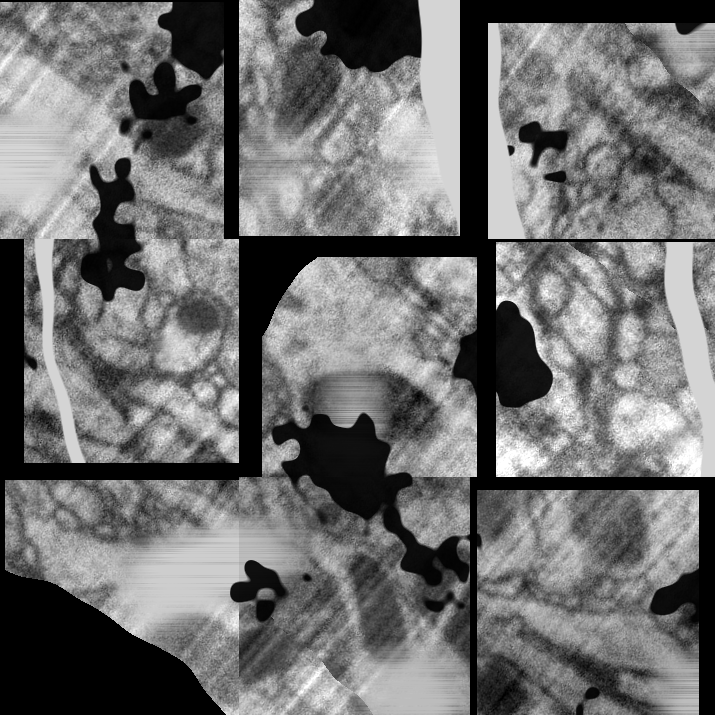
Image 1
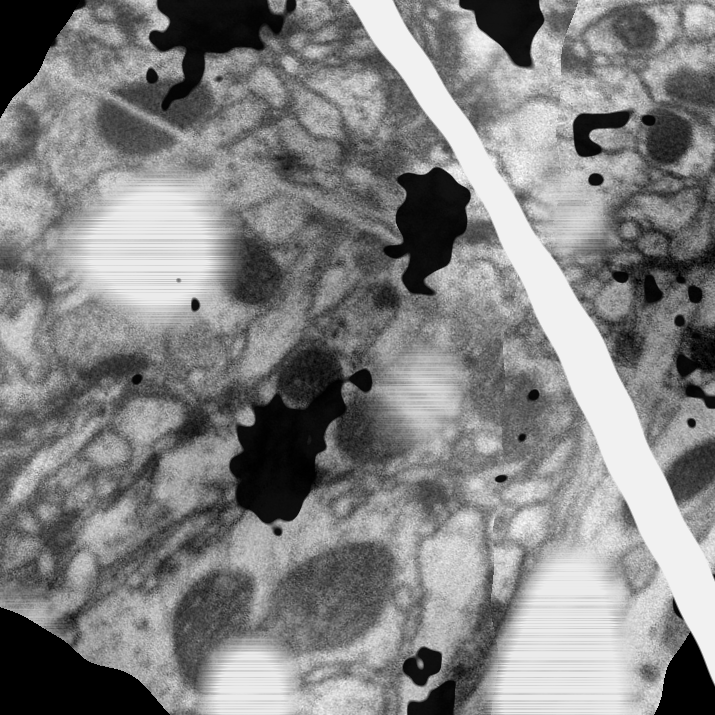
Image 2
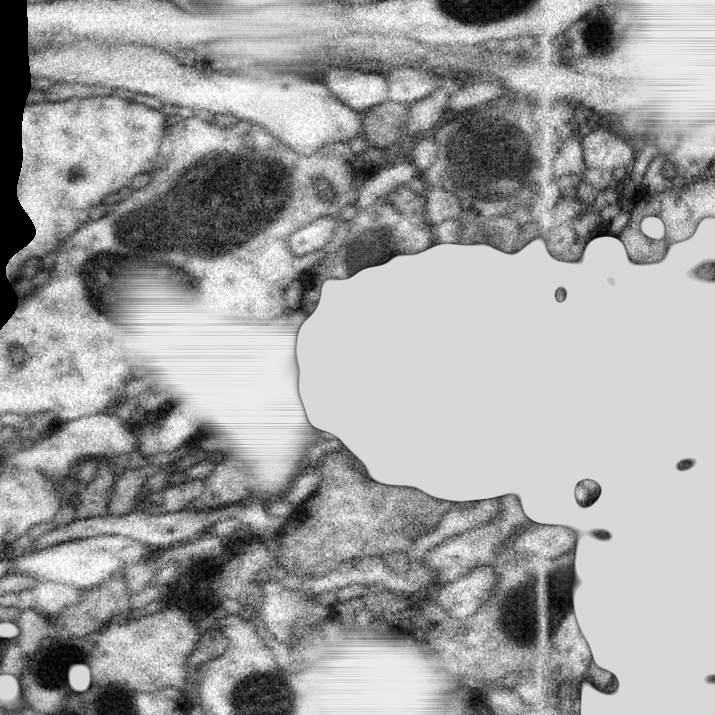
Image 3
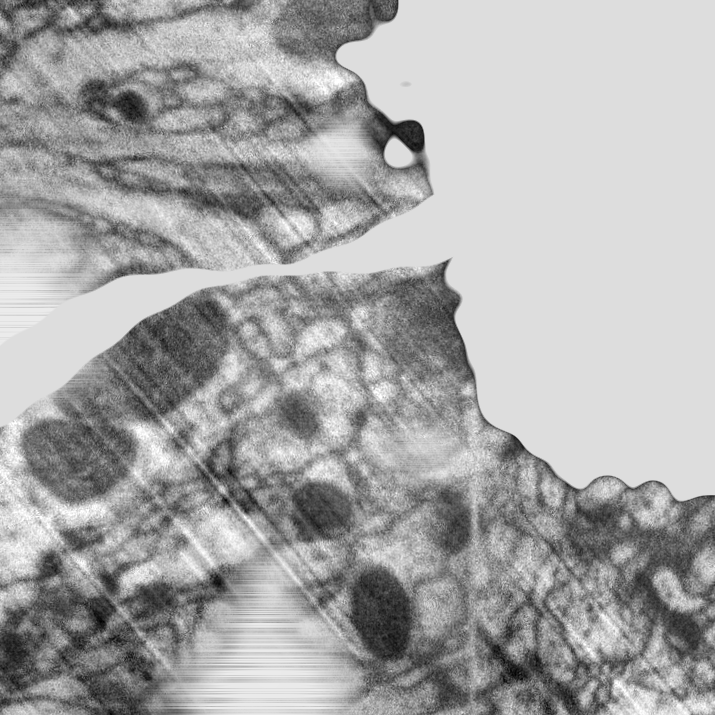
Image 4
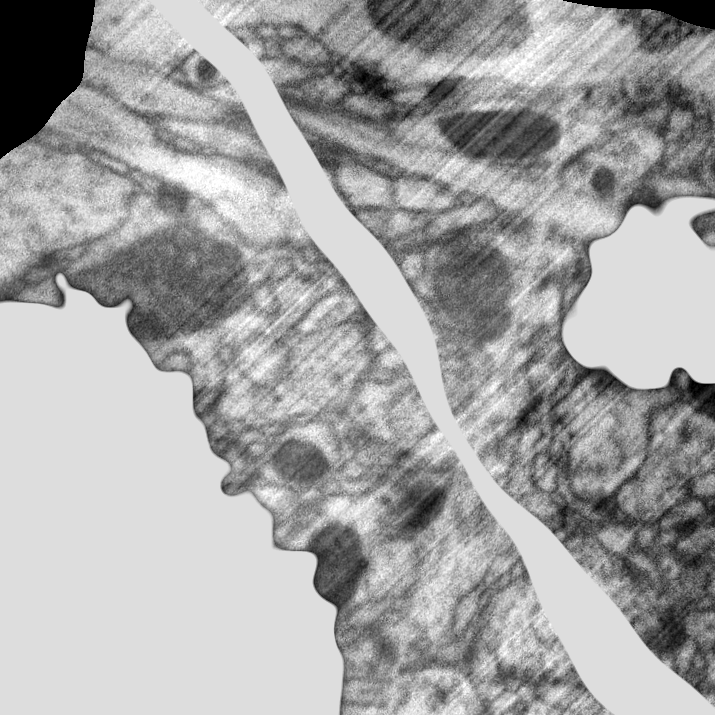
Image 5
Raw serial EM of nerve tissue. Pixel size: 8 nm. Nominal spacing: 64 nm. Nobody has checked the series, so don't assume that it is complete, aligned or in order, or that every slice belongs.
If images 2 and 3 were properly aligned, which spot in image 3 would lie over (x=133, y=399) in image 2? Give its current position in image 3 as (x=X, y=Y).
(x=280, y=481)

